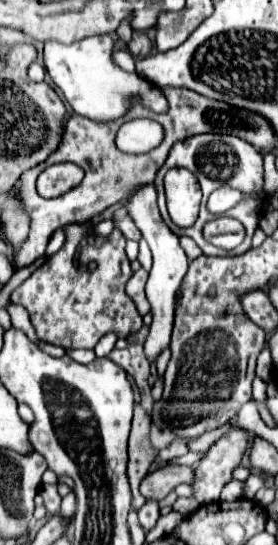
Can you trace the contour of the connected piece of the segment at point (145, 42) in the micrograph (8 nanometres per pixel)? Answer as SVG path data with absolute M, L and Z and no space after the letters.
M133 32L133 40L129 42L129 52L133 56L147 56L153 48L153 42L147 38L145 32Z

